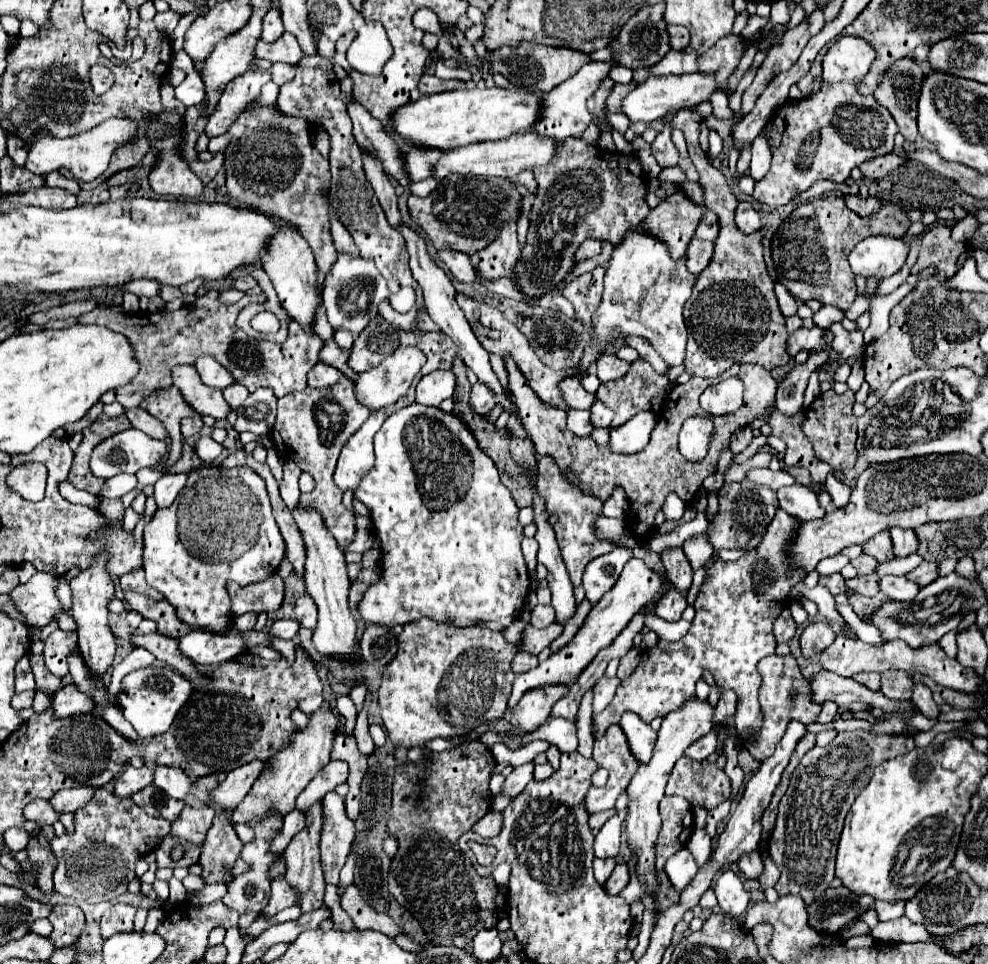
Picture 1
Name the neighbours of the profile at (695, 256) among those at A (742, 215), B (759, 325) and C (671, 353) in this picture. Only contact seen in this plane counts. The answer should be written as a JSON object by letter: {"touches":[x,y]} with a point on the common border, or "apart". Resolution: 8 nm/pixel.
{"A":"apart","B":{"touches":[708,262]},"C":{"touches":[688,269]}}

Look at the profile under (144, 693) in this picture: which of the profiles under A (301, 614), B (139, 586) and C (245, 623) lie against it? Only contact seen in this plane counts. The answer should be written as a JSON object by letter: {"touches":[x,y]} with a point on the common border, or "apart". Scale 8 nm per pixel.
{"A":"apart","B":"apart","C":"apart"}

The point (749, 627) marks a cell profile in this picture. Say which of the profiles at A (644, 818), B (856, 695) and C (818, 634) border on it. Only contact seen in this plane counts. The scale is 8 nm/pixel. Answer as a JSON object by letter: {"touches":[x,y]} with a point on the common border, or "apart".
{"A":{"touches":[679,708]},"B":"apart","C":"apart"}

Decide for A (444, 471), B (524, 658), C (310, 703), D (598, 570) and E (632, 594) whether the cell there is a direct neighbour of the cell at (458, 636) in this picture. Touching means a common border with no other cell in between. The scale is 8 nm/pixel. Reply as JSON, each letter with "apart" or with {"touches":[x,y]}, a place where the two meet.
{"A":{"touches":[439,623]},"B":{"touches":[511,663]},"C":"apart","D":"apart","E":{"touches":[510,691]}}

